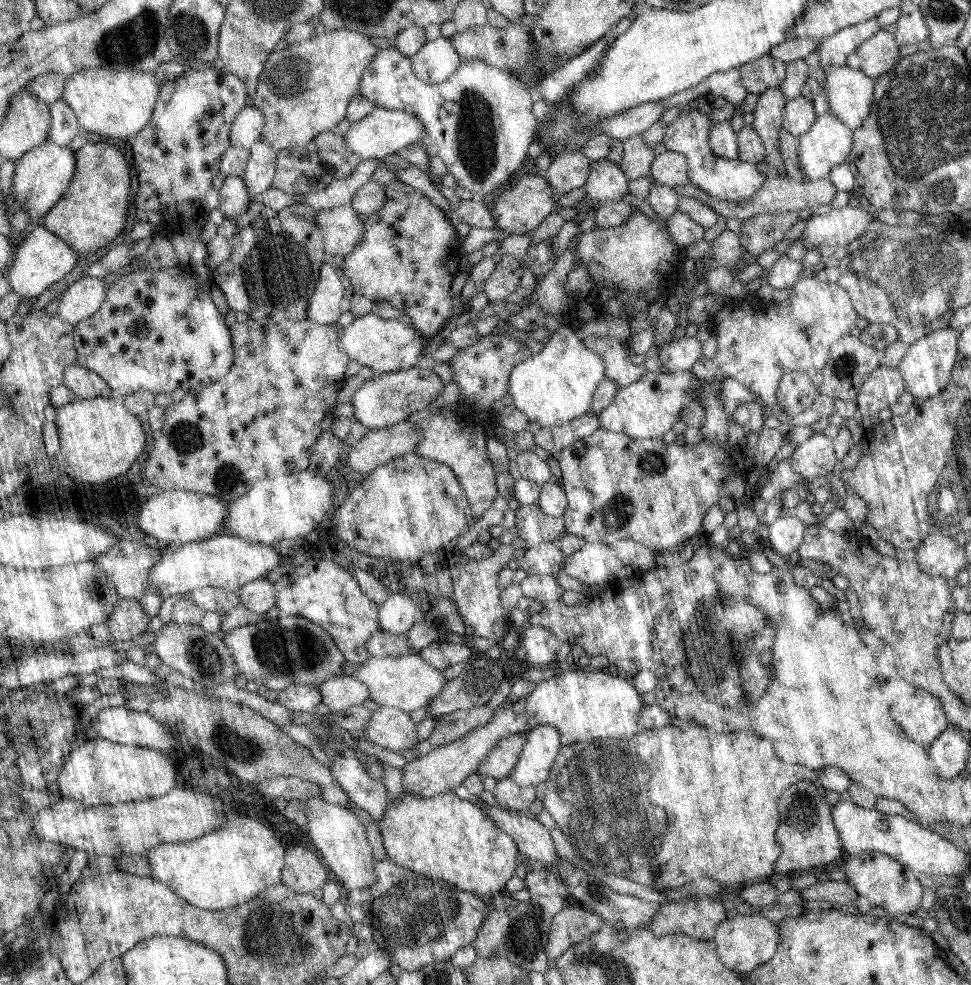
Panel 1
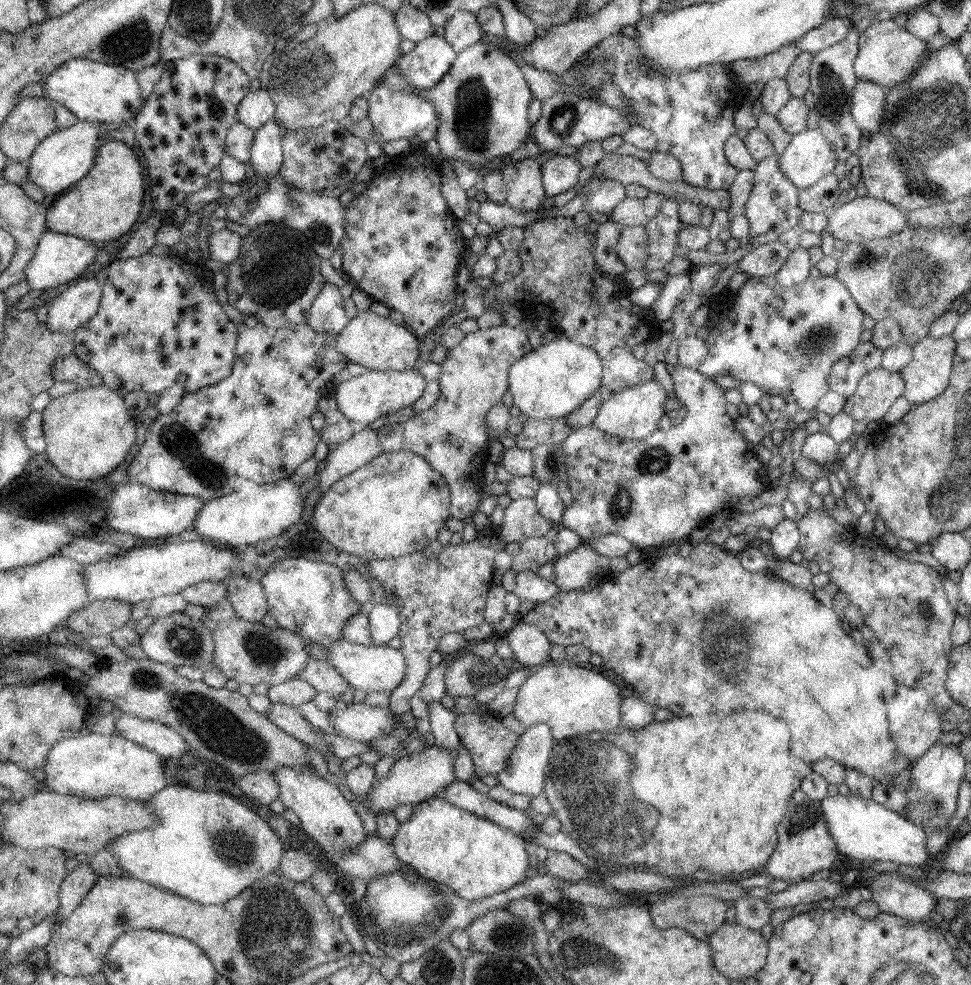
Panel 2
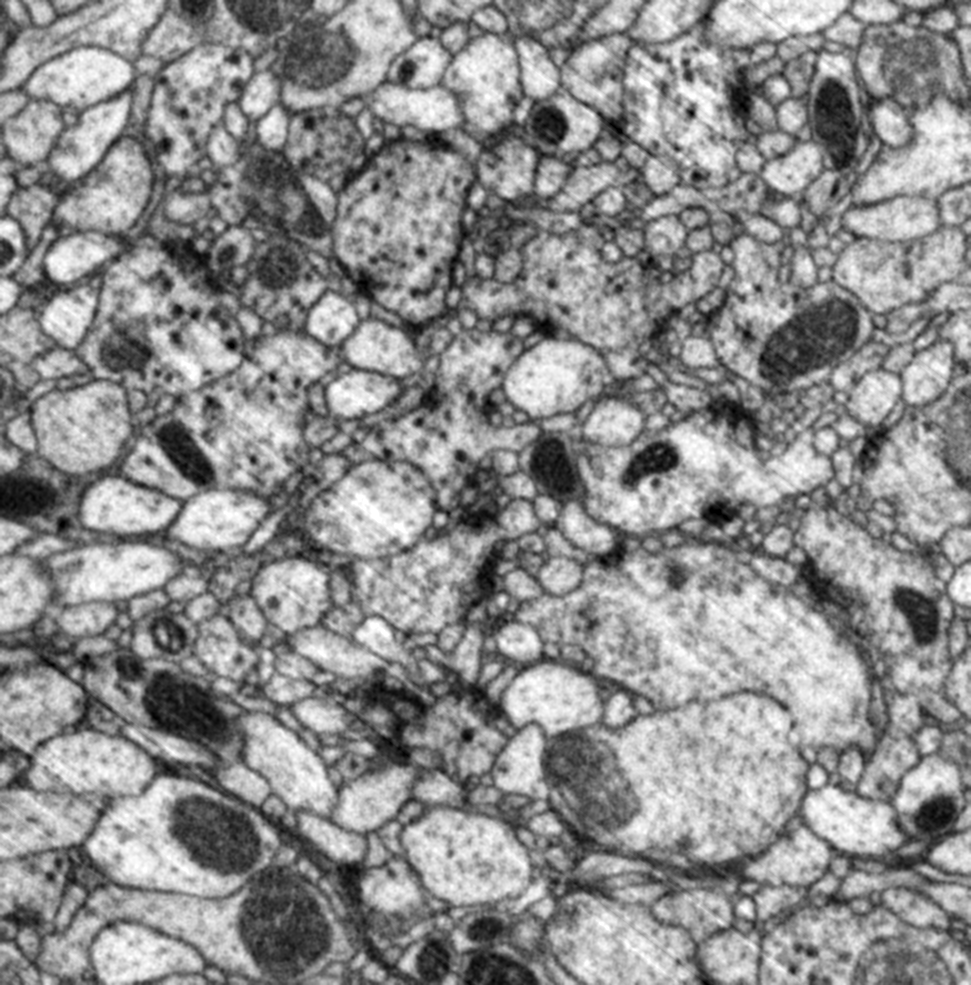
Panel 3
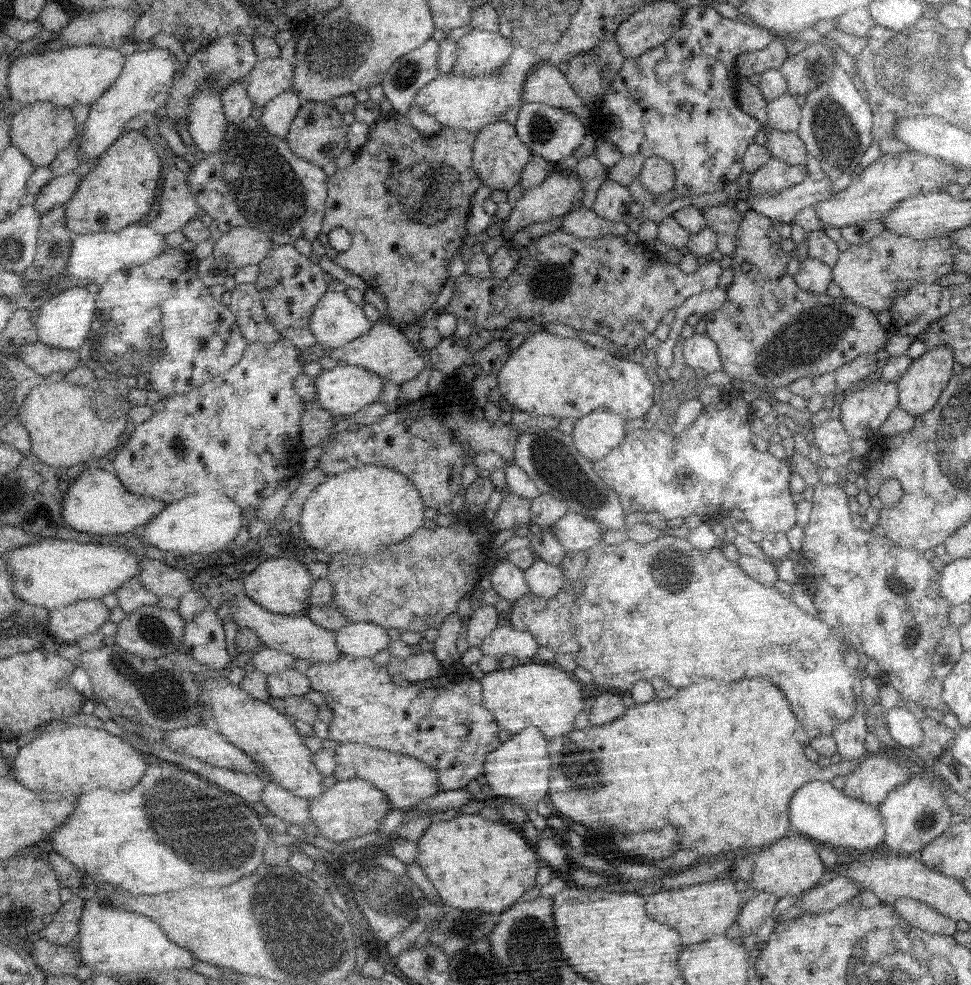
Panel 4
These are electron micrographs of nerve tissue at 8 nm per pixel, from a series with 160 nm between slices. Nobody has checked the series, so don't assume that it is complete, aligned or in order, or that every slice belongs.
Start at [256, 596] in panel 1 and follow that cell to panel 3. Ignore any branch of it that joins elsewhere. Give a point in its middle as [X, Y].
[250, 621]

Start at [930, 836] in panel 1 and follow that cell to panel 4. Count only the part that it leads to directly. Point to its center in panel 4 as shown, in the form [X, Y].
[821, 812]

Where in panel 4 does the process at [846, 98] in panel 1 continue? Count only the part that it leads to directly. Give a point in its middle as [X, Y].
[933, 136]

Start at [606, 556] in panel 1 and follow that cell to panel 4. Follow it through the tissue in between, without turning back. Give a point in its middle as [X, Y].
[545, 581]

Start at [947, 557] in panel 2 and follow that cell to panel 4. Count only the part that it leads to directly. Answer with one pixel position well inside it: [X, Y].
[968, 541]

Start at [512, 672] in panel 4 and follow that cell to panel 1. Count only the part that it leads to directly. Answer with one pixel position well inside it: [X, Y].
[583, 706]

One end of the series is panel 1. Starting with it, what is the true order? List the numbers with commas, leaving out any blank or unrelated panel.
1, 2, 3, 4

